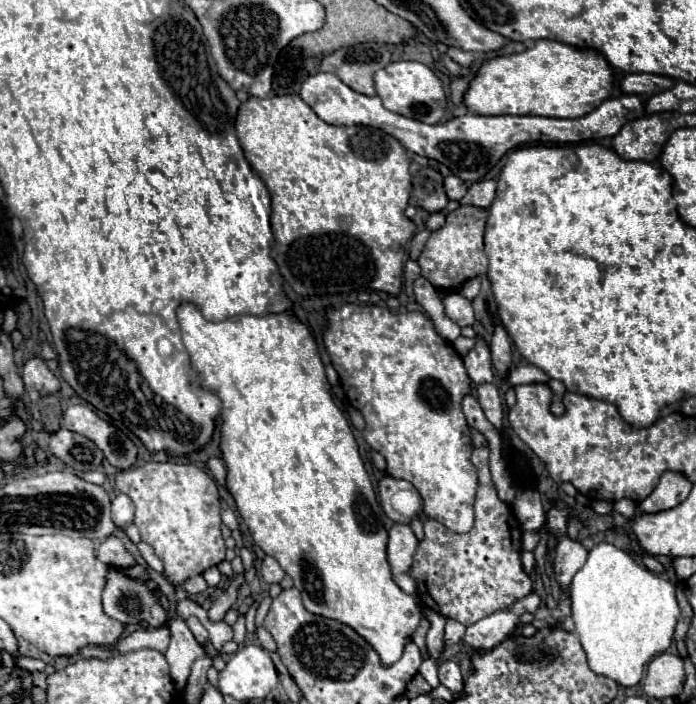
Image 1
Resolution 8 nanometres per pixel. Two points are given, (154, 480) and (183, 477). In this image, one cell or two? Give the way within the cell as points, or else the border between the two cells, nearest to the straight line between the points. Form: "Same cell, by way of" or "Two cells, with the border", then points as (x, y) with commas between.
Same cell, by way of (166, 467), (181, 471)

